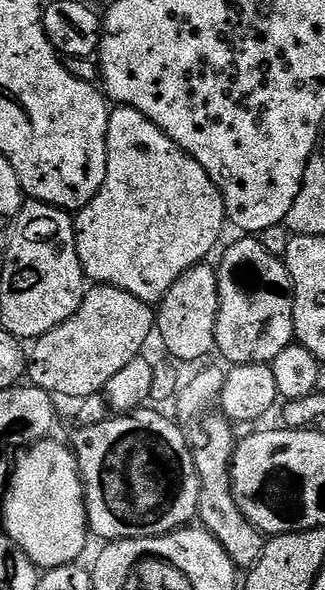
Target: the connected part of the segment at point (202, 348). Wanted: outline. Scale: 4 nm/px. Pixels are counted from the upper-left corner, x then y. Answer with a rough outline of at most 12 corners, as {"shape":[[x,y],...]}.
{"shape":[[186,270],[159,301],[154,324],[175,360],[216,347],[218,278]]}

